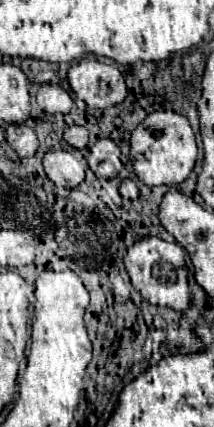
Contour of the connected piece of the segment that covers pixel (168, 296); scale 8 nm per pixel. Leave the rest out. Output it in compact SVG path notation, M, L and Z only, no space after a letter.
M146 237L128 249L124 265L132 279L134 289L148 303L170 307L174 311L184 311L190 307L192 291L188 287L188 279L186 279L186 271L184 271L186 251L178 243L168 243L158 237Z

